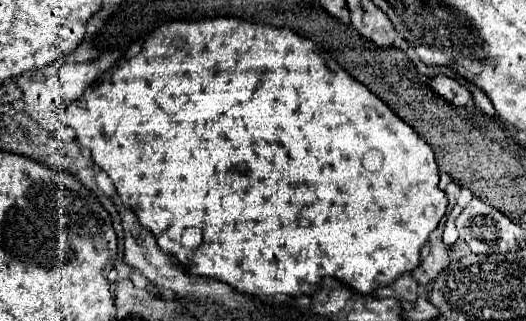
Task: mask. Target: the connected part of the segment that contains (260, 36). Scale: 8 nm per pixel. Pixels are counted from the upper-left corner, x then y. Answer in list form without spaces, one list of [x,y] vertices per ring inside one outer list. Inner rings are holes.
[[[214,17],[200,21],[170,21],[137,39],[134,45],[106,71],[80,99],[66,107],[66,123],[76,131],[82,147],[92,151],[92,159],[112,179],[122,203],[130,207],[140,225],[156,237],[162,251],[174,255],[186,271],[224,281],[248,295],[312,295],[322,277],[336,277],[362,295],[370,295],[390,285],[402,273],[418,267],[418,255],[428,235],[446,213],[446,193],[438,187],[438,165],[432,149],[418,133],[378,99],[364,83],[352,79],[314,41],[290,29],[278,29],[242,19]]]

